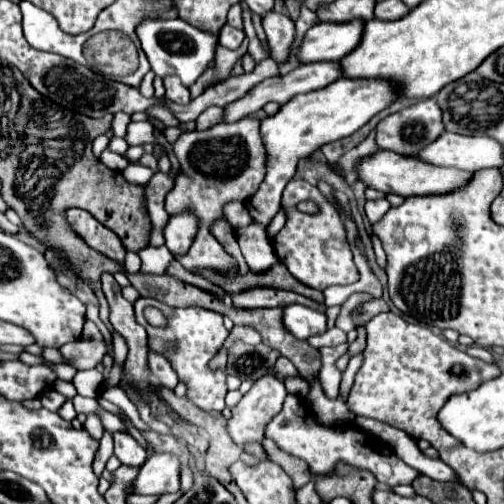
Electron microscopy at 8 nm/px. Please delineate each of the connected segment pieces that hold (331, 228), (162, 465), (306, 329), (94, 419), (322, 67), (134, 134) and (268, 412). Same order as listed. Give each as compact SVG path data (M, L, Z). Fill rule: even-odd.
M293 179L287 183L283 191L283 207L287 209L289 217L285 227L273 239L273 247L275 247L275 255L279 257L281 263L285 263L289 273L297 277L301 283L321 291L329 285L355 283L359 279L359 273L345 239L345 227L333 205L319 193L319 189L309 185L307 181ZM301 201L313 201L319 207L319 211L315 215L297 211L295 205Z
M157 453L145 461L135 483L133 493L141 495L163 495L179 491L181 459L173 453Z
M289 305L283 309L283 327L297 339L307 339L311 335L327 331L327 317L309 307Z
M87 415L87 421L85 421L83 429L85 429L95 441L99 441L101 435L103 435L103 425L101 425L101 421L99 421L97 415Z
M307 63L307 65L301 65L297 69L293 69L291 73L287 75L277 75L277 77L269 77L265 81L261 81L259 85L255 85L251 91L247 91L241 99L229 103L223 107L223 121L225 123L235 123L243 117L249 117L253 113L257 113L265 103L269 101L277 101L277 103L285 103L289 101L291 97L299 95L299 93L309 93L309 91L315 91L315 89L321 89L325 85L329 85L331 81L339 79L341 77L341 69L339 69L339 63Z
M129 123L127 127L127 143L141 145L141 143L155 143L153 125L151 123Z
M265 375L241 397L227 421L229 434L241 449L248 442L263 441L263 429L269 419L281 411L285 395L285 385L271 375Z

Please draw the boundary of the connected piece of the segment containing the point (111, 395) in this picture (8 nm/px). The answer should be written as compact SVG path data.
M105 387L103 393L101 393L101 397L105 397L105 399L111 401L111 403L115 403L115 405L133 421L133 425L135 425L137 429L147 429L147 425L141 421L139 413L137 413L137 409L135 409L135 405L129 401L129 397L125 395L125 391L123 391L121 387Z

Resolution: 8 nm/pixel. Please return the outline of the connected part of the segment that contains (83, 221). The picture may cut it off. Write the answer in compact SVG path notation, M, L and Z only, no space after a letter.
M69 209L67 211L67 221L69 225L87 241L89 247L101 251L103 255L123 261L125 259L125 247L121 243L121 239L111 233L105 225L101 225L97 219L89 215L83 209Z

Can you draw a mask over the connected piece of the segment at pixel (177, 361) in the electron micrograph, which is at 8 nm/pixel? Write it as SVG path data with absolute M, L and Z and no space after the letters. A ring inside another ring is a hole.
M139 297L135 301L135 317L147 329L151 349L165 353L173 361L173 367L175 367L179 379L183 379L187 383L187 397L191 397L193 403L201 405L201 409L205 409L205 411L221 413L225 409L225 395L227 395L225 373L209 373L207 363L213 357L213 353L217 353L217 349L223 345L223 341L227 337L223 317L209 309L201 309L201 307L175 309L165 303L159 303L155 299L143 299L143 297ZM149 305L157 307L165 315L167 327L153 327L147 323L147 319L143 317L143 309ZM171 341L175 343L175 347L171 347Z

